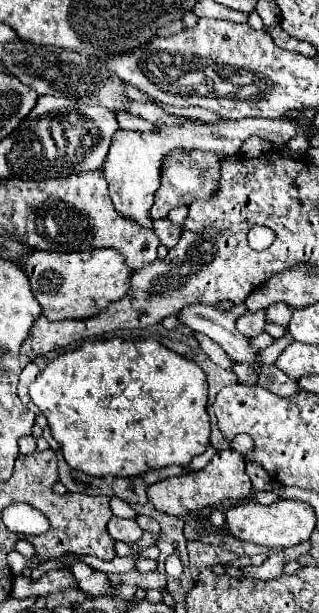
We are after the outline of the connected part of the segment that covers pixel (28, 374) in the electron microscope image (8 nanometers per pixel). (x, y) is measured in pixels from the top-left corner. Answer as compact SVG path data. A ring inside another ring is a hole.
M33 362L21 372L21 376L19 376L19 398L21 398L23 404L29 406L29 410L33 410L37 416L41 416L39 408L37 408L37 406L31 402L31 398L29 398L29 384L35 380L37 374L39 374L39 368L37 368Z

